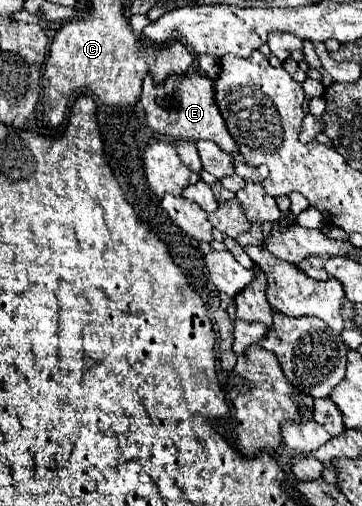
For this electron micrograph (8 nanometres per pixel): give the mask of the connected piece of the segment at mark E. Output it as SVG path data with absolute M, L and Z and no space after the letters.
M190 71L180 79L176 75L170 75L170 79L166 79L160 85L154 85L152 77L148 75L144 79L140 103L144 107L146 121L148 121L152 131L166 135L166 137L172 137L176 141L198 143L202 139L208 139L208 141L214 141L218 147L222 147L230 155L238 153L238 145L230 137L226 123L224 123L224 119L222 119L222 115L214 103L212 79L208 79L206 75L200 75L196 71Z

